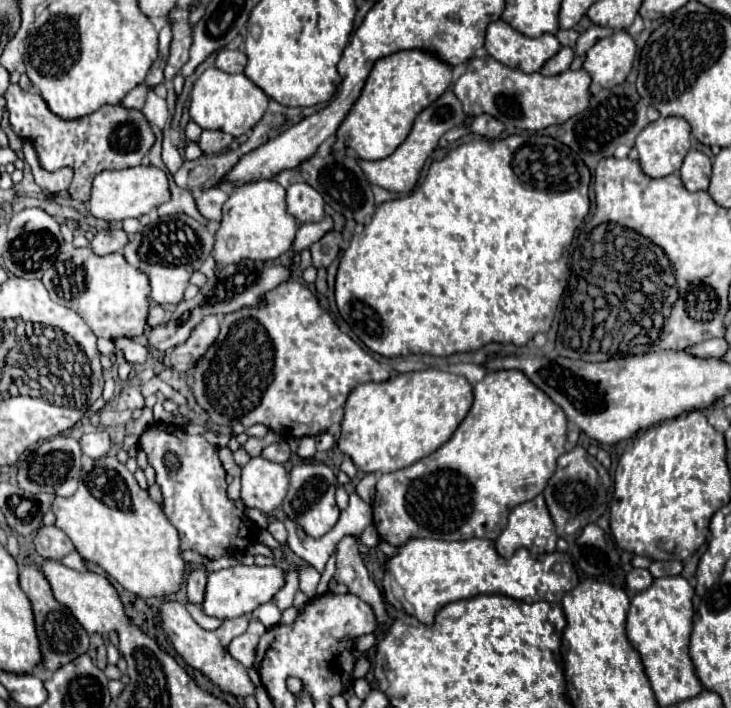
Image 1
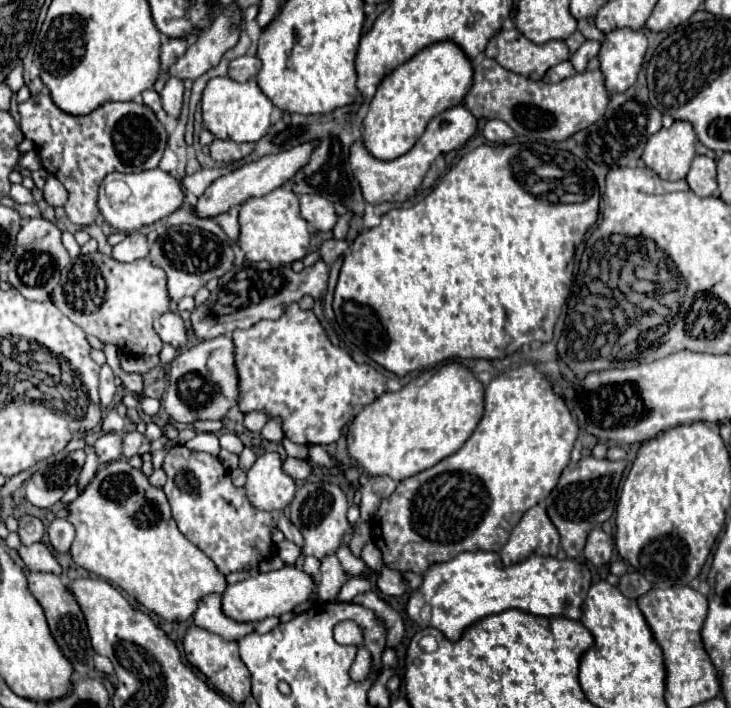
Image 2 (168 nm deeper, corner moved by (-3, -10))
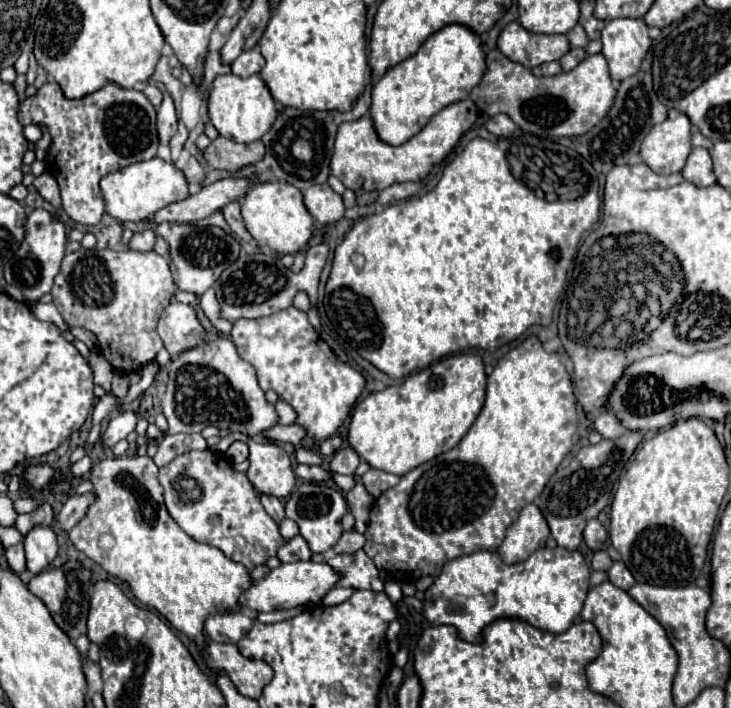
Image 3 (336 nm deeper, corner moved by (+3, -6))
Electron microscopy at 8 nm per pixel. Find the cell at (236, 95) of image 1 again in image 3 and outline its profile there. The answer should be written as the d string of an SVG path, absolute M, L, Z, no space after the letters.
M224 74L218 76L212 84L212 92L208 98L208 116L210 122L216 126L216 130L220 132L220 136L248 144L260 140L272 128L278 112L276 102L260 74L254 74L250 78Z

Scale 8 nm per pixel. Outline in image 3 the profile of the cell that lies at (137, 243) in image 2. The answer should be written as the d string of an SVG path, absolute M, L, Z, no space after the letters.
M144 230L144 232L136 232L128 246L132 250L138 250L138 252L148 252L148 250L154 248L154 244L156 244L156 232L154 230Z

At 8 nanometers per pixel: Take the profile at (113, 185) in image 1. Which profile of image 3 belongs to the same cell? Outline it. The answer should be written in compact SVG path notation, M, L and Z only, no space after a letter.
M162 158L136 162L136 164L130 164L126 168L118 170L118 172L112 172L102 178L100 186L104 192L104 200L106 200L106 212L120 222L146 220L160 208L190 196L184 172L178 170L174 166L174 162L166 162Z

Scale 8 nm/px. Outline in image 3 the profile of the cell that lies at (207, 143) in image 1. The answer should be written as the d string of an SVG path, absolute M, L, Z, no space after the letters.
M220 136L212 140L212 144L204 150L204 158L210 168L238 172L244 166L256 164L258 160L262 160L264 152L266 152L266 146L260 140L252 144L238 144L230 138Z

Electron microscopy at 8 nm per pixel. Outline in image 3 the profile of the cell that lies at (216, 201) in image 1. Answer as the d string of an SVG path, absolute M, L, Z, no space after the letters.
M230 202L230 204L226 204L226 206L222 208L222 214L224 214L226 222L230 224L230 228L232 228L232 230L242 238L242 240L246 240L246 242L250 242L250 240L252 240L250 232L246 232L246 226L242 224L240 204L238 204L238 202Z

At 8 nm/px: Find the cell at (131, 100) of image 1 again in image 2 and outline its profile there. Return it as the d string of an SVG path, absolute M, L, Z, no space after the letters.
M144 90L144 92L142 92L142 102L144 102L148 108L152 108L154 112L158 112L158 110L162 108L160 96L158 96L156 90Z

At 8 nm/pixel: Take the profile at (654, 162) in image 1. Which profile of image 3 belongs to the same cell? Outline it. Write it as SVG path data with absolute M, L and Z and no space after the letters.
M686 114L666 118L662 124L656 124L642 142L642 160L656 174L668 176L680 172L692 150L690 128L692 126Z

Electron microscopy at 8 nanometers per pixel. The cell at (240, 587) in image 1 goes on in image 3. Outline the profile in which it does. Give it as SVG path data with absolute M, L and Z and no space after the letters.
M308 560L308 562L280 564L260 582L252 582L252 586L240 596L240 606L254 612L270 612L280 608L296 608L304 604L318 604L336 584L338 584L338 572L334 572L334 568L330 568L330 564L326 562L316 564Z

